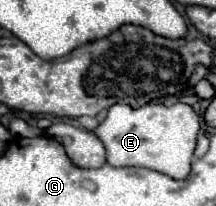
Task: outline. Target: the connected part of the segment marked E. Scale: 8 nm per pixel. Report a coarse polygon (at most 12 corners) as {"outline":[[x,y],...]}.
{"outline":[[113,104],[93,130],[111,166],[183,180],[199,114]]}

